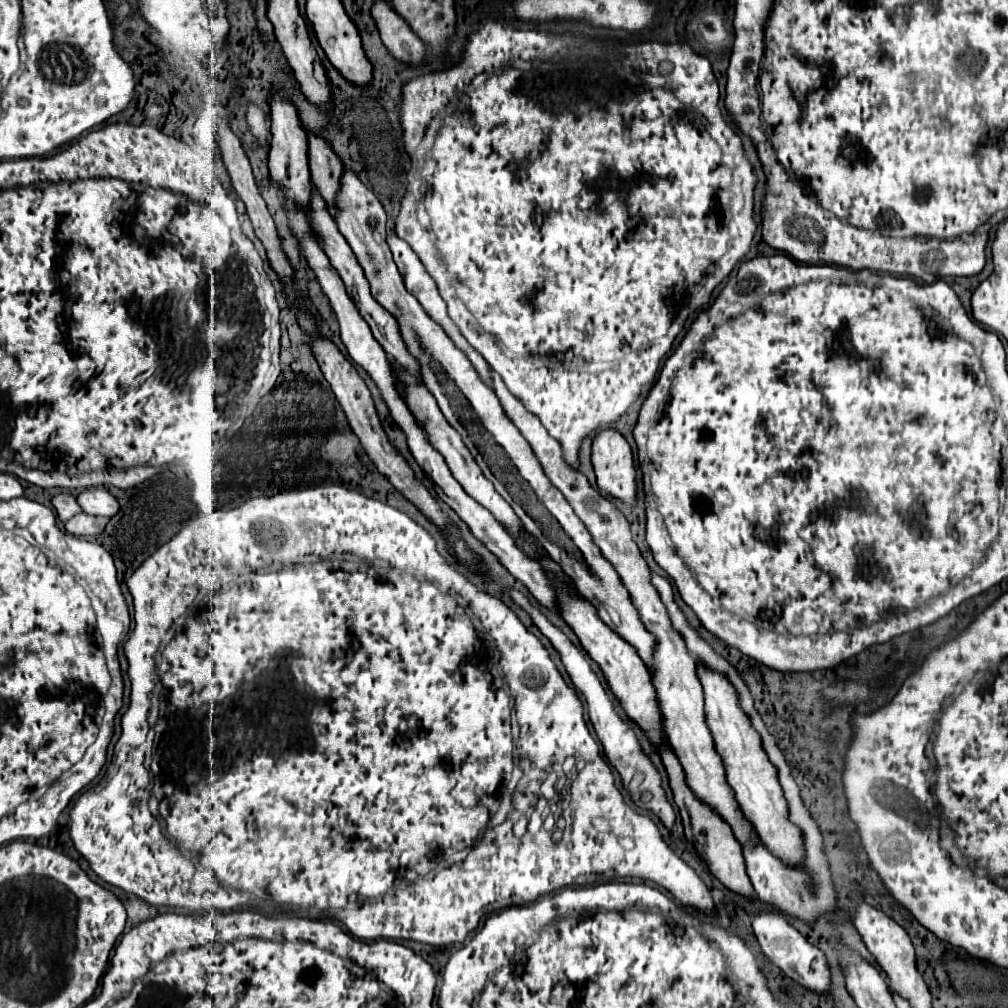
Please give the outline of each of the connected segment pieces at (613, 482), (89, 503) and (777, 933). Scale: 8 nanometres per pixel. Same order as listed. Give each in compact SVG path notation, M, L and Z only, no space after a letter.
M616 429L600 431L592 441L592 467L598 489L622 501L636 497L636 471L632 449Z
M94 487L94 489L82 491L78 495L78 503L82 503L82 509L90 515L114 517L120 511L118 499L106 487Z
M770 909L770 911L760 911L758 915L752 917L752 927L754 933L758 937L758 943L764 951L764 955L778 965L790 979L794 979L796 983L800 983L802 987L814 991L814 993L822 993L826 995L830 991L830 965L824 957L824 953L810 945L788 921L786 917L782 917L778 911Z

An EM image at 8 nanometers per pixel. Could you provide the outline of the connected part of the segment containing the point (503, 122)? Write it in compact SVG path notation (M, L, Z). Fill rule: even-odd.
M482 19L482 23L480 23L480 25L478 25L478 27L476 27L476 29L474 29L474 33L472 33L472 35L470 35L470 41L468 41L468 45L466 45L466 55L464 55L464 59L462 59L462 61L460 61L460 65L458 65L458 67L452 67L452 69L448 69L448 71L442 71L442 73L434 73L434 75L426 75L426 77L418 77L418 79L412 79L412 81L408 81L408 83L406 83L406 85L404 85L404 91L402 91L402 101L400 101L400 103L398 103L398 109L400 109L400 119L402 119L402 129L404 129L404 139L421 139L421 143L420 143L420 145L419 145L419 147L418 147L418 148L417 148L417 150L416 150L416 152L415 152L415 156L416 156L416 157L417 157L417 158L419 158L419 154L421 154L421 151L423 151L423 148L429 148L429 151L428 151L428 152L427 152L427 153L426 153L426 155L425 155L425 158L424 158L424 160L423 160L423 167L422 167L422 168L421 168L421 175L422 175L422 177L423 177L423 178L424 178L424 179L425 179L425 181L426 181L426 183L427 183L427 191L426 191L426 192L421 192L421 191L417 191L417 192L416 192L416 193L415 193L415 191L414 191L414 190L408 190L408 191L407 191L407 192L408 192L408 194L409 194L409 193L410 193L410 194L411 194L411 195L421 195L421 198L420 198L420 202L421 202L421 203L422 203L422 204L424 204L424 205L425 205L425 207L426 207L426 209L427 209L427 212L428 212L428 213L430 213L430 217L432 217L432 229L434 229L434 233L436 233L436 247L438 247L438 251L440 251L440 255L442 255L442 257L440 257L440 255L438 255L438 251L436 251L436 249L434 249L434 251L430 251L430 249L420 249L420 259L422 259L422 263L424 263L424 267L426 267L426 271L428 271L428 273L430 273L430 275L432 275L432 277L434 277L434 281L436 281L436 283L438 283L438 289L440 289L440 295L442 295L442 299L444 299L444 301L446 301L446 305L448 305L448 315L450 315L450 317L452 317L452 321L456 321L456 325L458 325L458 327L460 327L460 331L462 331L462 335L466 335L466 339L468 339L468 341L470 341L470 343L472 343L472 345L474 345L474 347L476 347L476 349L478 349L478 351L480 351L480 353L482 353L482 355L484 355L484 359L486 359L486 361L488 361L488 365L490 365L490 367L492 367L492 369L494 369L494 371L496 371L496 373L498 373L498 375L500 375L500 377L502 377L502 379L504 379L504 381L506 381L506 387L508 387L508 389L510 389L510 391L512 391L512 393L514 393L514 395L516 395L516 397L518 397L518 399L520 399L520 401L522 401L522 403L524 403L524 405L526 405L526 409L528 409L528 411L530 411L530 413L534 413L534 415L538 415L538 419L540 419L540 421L542 421L542 425L544 425L544 427L546 427L546 429L548 429L548 431L550 431L550 435L554 435L554 437L556 437L556 439L558 439L558 441L560 441L560 443L562 443L562 451L564 451L564 459L566 459L566 461L568 461L568 463L570 463L570 465L572 465L572 467L576 467L576 469L578 469L578 465L580 465L580 461L578 461L578 451L580 451L580 443L582 443L582 439L584 439L584 437L586 437L586 435L588 435L588 433L594 433L594 431L598 431L598 429L600 429L600 427L606 427L606 425L610 425L610 423L614 423L614 421L618 421L618 419L620 419L620 417L622 417L622 415L624 415L624 413L626 413L626 409L628 409L628 407L630 407L630 405L632 405L632 403L634 403L634 401L636 401L636 399L638 399L638 397L640 397L640 393L642 393L642 389L644 389L644 387L646 387L646 389L648 389L648 387L650 387L650 385L652 385L652 383L654 383L654 377L656 377L656 371L658 371L658 365L660 365L660 359L662 359L662 357L664 357L664 355L666 355L666 353L668 353L668 351L670 351L670 347L672 347L672 341L674 341L674 337L676 337L676 335L678 335L678 333L680 333L680 329L682 329L682 327L684 327L684 323L686 323L686 319L688 319L688 318L689 318L689 317L691 317L691 316L692 316L692 313L696 313L696 312L698 312L698 311L699 311L699 310L700 310L700 309L702 309L702 308L704 308L704 307L706 307L706 305L709 305L709 303L710 303L710 298L711 298L711 295L712 295L712 292L713 292L713 291L714 291L714 289L715 289L715 288L716 288L716 287L717 287L717 286L718 286L718 285L719 285L719 284L720 284L720 283L721 283L721 282L722 282L722 281L724 281L724 280L725 280L725 279L727 279L727 278L728 278L728 276L729 276L729 275L730 275L730 273L731 273L731 271L732 271L732 269L734 269L734 268L735 268L735 267L736 267L736 266L737 266L737 264L738 264L738 261L740 261L740 260L741 260L741 259L742 259L742 257L744 257L744 255L746 255L746 253L748 253L748 249L750 249L750 243L752 243L752 237L754 237L754 231L756 231L756 223L754 223L754 217L752 217L752 199L754 199L754 183L756 183L756 175L754 175L754 171L752 171L752 165L750 165L750 163L748 163L748 159L746 159L746 157L744 157L744 149L742 149L742 141L740 141L740 137L738 137L738 135L736 135L736 133L734 133L734 131L732 131L732 127L730 127L730 125L728 125L728 121L726 121L726 119L724 119L724 117L722 117L722 115L720 115L720 107L718 107L718 99L720 99L720 91L718 91L718 83L716 83L716 77L714 77L714 73L712 73L712 65L710 65L710 61L708 61L708 59L706 59L706 57L700 57L700 55L696 55L696 53L694 53L694 51L692 51L692 49L690 49L690 47L688 47L688 45L664 45L664 43L656 43L656 41L648 41L648 43L640 43L640 45L624 45L624 46L621 46L621 45L620 45L620 46L619 46L619 43L617 43L617 42L615 42L615 41L612 41L612 43L611 43L611 41L609 41L609 42L608 42L608 43L601 43L601 42L594 42L594 41L584 41L584 39L580 39L580 41L576 41L576 43L574 43L574 45L570 45L570 47L568 47L568 51L566 51L566 53L564 53L564 55L556 55L556 57L554 57L554 59L556 59L556 63L554 63L554 65L552 65L552 63L548 63L548 65L540 65L540 67L538 67L538 69L534 69L534 71L546 71L546 73L544 73L544 75L536 75L536 73L534 73L534 71L528 71L528 73L524 73L524 71L516 71L516 69L508 69L508 67L511 67L511 66L512 66L512 61L514 61L514 59L526 59L526 61L530 61L530 59L548 59L548 57L552 57L552 55L554 55L554 53L556 53L556 49L558 49L558 47L560 47L560 41L562 41L562 37L552 37L552 35L548 35L548 33L540 33L540 31L534 31L534 29L526 29L526 31L518 31L518 29L512 29L512 27L510 27L510 25L508 25L508 23L506 23L506 21L504 21L504 19ZM619 50L620 50L620 51L622 51L622 55L626 55L626 57L628 57L628 59L630 59L630 63L632 63L632 67L634 67L634 69L638 69L638 71L644 71L644 73L654 73L654 75L664 75L664 77L666 77L666 85L668 85L668 87L670 87L670 89L672 89L672 91L674 91L674 95L676 95L676 97L678 97L678 99L682 99L682 103L684 103L684 105L688 105L688 107L692 107L692 109L696 109L696 111L698 111L698 113L702 113L702 115L704 115L704 117L706 117L706 119L708 119L708 123L710 123L710 128L706 128L706 129L704 129L704 127L702 127L702 125L700 125L700 123L696 123L696 119L694 119L694 117L686 117L686 115L684 115L684 107L682 107L682 103L680 103L680 101L678 101L678 99L676 99L676 97L674 97L674 95L672 95L672 91L670 91L670 89L650 89L650 87L646 87L646 85L644 85L644 83L642 83L642 81L640 81L640 75L638 75L638 73L636 73L636 71L634 71L634 69L626 69L626 71L620 71L620 69L614 69L614 56L615 56L615 54L619 54ZM491 71L492 71L492 73L494 73L494 71L504 71L504 73L500 73L500 75L492 75L492 77L488 77L488 79L486 79L486 83L484 83L484 85L482 85L482 87L480 87L480 89L476 89L476 91L474 91L474 93L468 93L468 95L464 95L464 97L462 97L462 99L460 99L460 101L462 101L462 105L460 105L460 109L458 109L458 113L454 113L454 115L450 115L450 117L446 117L446 119L444 119L444 127L442 127L442 129L440 129L440 133L438 133L438 139L436 139L436 140L435 140L435 142L434 142L434 143L433 143L433 144L432 144L432 142L431 142L431 140L430 140L430 134L431 134L431 133L425 133L425 132L424 132L424 131L426 131L426 129L428 129L428 125L430 125L430 119L432 119L432 117L434 117L434 115L436 115L436 113L438 113L438 112L439 112L439 113L440 113L440 112L442 112L442 111L443 111L443 110L444 110L444 107L446 107L446 105L447 105L447 104L448 104L448 103L450 103L450 99L453 99L453 98L454 98L454 97L455 97L455 98L456 98L456 91L460 91L460 89L464 89L464 88L465 88L465 89L466 89L466 87L467 87L467 85L468 85L468 84L469 84L469 83L470 83L470 82L471 82L471 81L472 81L472 79L474 79L474 78L475 78L475 77L476 77L476 76L477 76L477 75L479 75L479 74L481 74L481 73L490 73L490 72L491 72ZM722 163L724 163L724 165L726 165L726 167L730 167L730 169L732 169L732 199L730 199L730 203L728 203L728 205L732 205L732 215L730 215L730 211L728 211L728 205L726 205L726 203L724 203L724 201L726 201L726 199L724 199L724 195L728 195L728 197L730 197L730 193L728 193L728 185L730 185L730 171L726 171L726 167L722 167ZM448 271L450 271L450 275L452 275L452 279L454 279L454 281L456 281L456 291L458 291L458 297L460 297L460 299L462 299L462 301L464 301L464 303L466 303L466 305L464 305L464 303L462 303L462 301L460 301L460 299L458 299L458 297L456 297L456 293L454 293L454 285L452 285L452 283L450 283L450 277L448 277Z

